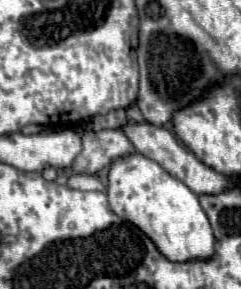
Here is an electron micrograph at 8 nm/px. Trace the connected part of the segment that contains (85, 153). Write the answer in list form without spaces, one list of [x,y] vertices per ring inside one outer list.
[[[124,130],[86,132],[86,136],[82,136],[82,146],[82,160],[78,160],[78,168],[74,168],[76,174],[96,174],[110,162],[136,154]]]

